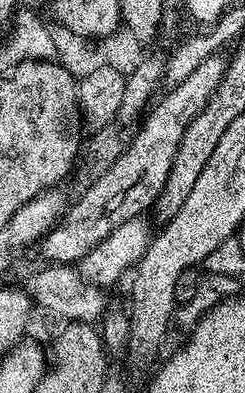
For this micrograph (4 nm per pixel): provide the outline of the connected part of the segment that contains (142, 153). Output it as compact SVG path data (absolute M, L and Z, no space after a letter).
M220 55L206 59L206 63L198 63L198 67L194 67L194 71L182 79L182 83L171 86L168 94L143 114L139 122L140 130L131 134L122 155L118 155L112 166L81 192L84 194L73 205L71 202L64 209L56 228L51 229L39 242L38 250L45 262L58 265L78 263L94 246L102 243L102 239L106 239L114 227L122 227L122 223L140 217L147 209L149 212L153 208L162 187L166 185L166 175L170 173L176 148L186 127L190 127L198 111L202 111L210 95L214 95L225 66L225 58Z

